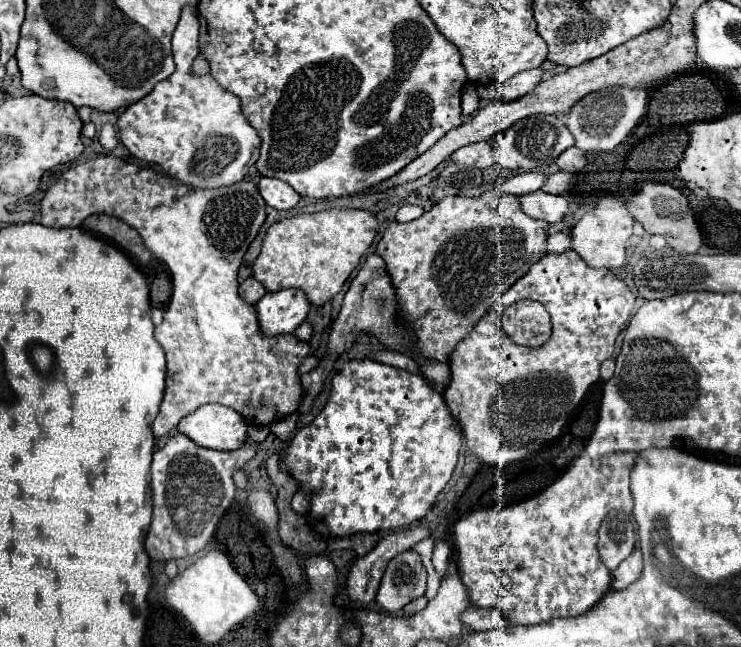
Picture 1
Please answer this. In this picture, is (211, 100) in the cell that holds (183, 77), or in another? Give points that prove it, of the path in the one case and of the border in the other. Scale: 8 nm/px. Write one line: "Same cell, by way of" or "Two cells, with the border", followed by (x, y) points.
Same cell, by way of (211, 99)

